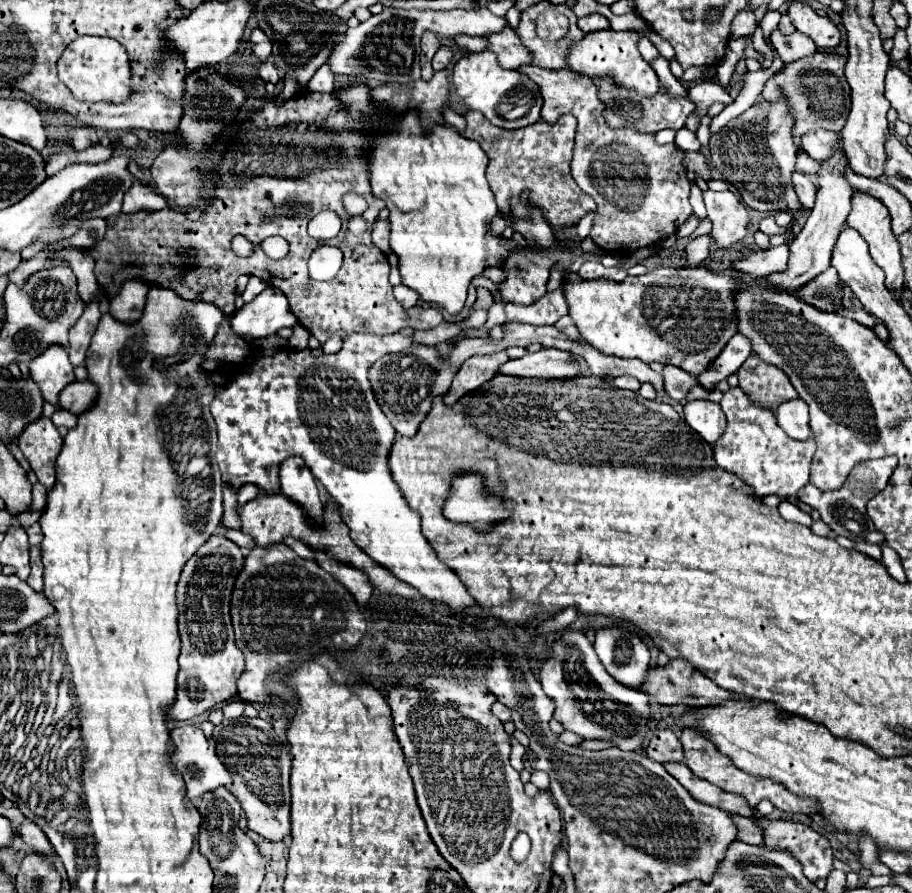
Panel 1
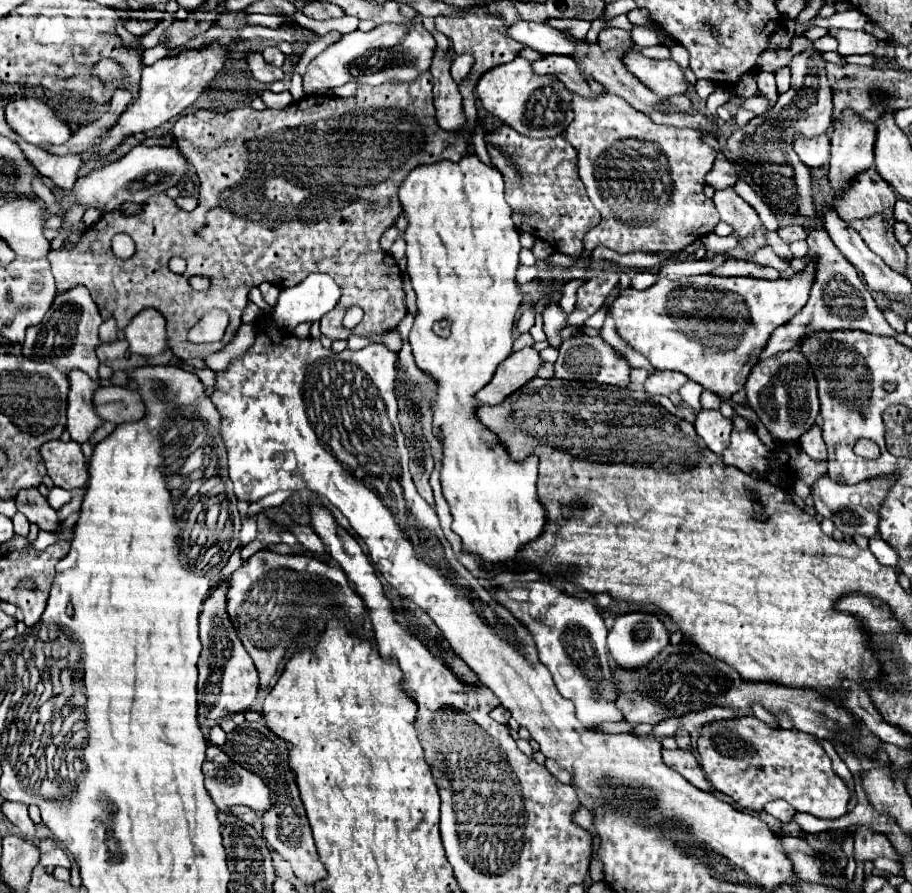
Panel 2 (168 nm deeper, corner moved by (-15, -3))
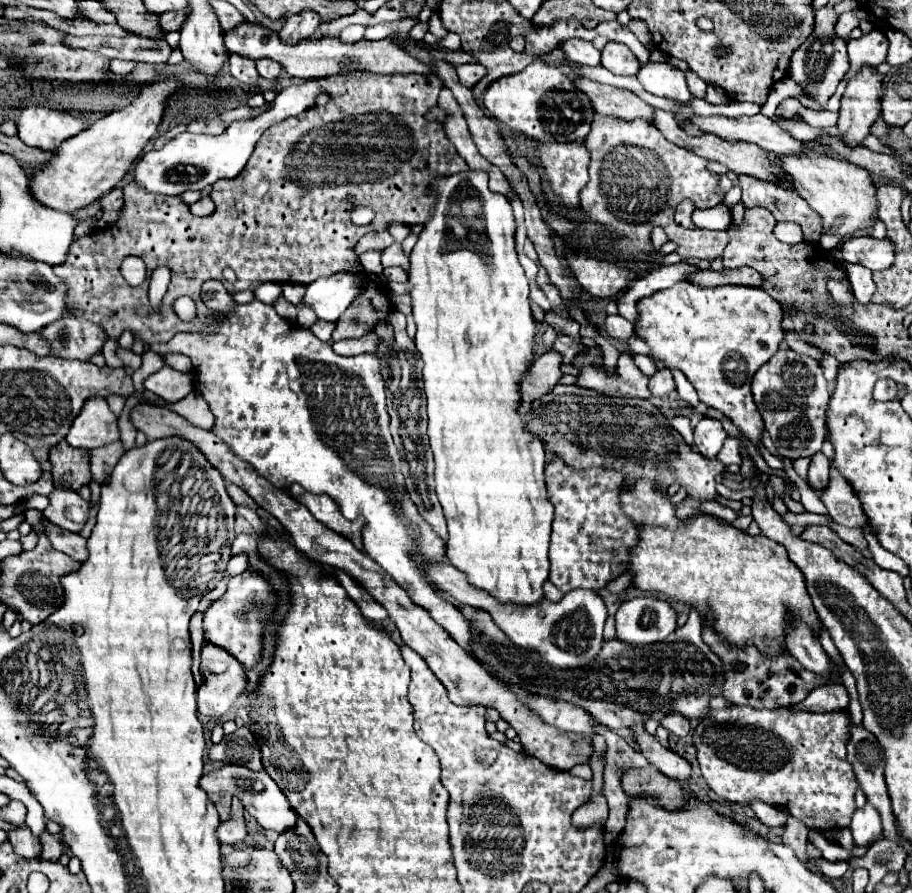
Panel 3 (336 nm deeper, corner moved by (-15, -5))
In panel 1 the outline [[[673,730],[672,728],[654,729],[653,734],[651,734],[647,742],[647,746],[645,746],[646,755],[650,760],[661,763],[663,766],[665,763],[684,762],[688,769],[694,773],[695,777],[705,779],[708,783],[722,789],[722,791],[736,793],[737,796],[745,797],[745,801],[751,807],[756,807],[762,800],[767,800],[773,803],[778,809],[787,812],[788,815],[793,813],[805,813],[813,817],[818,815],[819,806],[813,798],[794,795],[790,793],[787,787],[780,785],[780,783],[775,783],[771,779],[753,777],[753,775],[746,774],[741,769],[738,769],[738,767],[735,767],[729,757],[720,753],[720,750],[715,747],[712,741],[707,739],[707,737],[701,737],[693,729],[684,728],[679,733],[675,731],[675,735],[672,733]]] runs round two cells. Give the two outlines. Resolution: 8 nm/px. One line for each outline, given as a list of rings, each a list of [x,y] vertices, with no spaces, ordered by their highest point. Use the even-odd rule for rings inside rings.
[[[672,728],[654,729],[647,746],[645,746],[646,755],[650,760],[656,763],[681,763],[684,760],[683,747],[678,733]]]
[[[684,728],[678,733],[678,736],[683,747],[683,762],[687,765],[688,769],[694,773],[695,777],[705,779],[708,783],[722,789],[722,791],[736,793],[737,796],[745,797],[745,801],[747,801],[751,807],[756,807],[762,800],[767,800],[773,803],[778,809],[787,812],[788,815],[793,813],[805,813],[813,817],[818,815],[819,806],[816,800],[794,795],[790,793],[787,787],[780,785],[780,783],[775,783],[775,781],[771,779],[753,777],[753,775],[746,774],[741,769],[738,769],[738,767],[735,767],[729,757],[720,753],[720,750],[715,747],[712,741],[707,739],[707,737],[701,737],[698,733],[695,733],[693,729]]]

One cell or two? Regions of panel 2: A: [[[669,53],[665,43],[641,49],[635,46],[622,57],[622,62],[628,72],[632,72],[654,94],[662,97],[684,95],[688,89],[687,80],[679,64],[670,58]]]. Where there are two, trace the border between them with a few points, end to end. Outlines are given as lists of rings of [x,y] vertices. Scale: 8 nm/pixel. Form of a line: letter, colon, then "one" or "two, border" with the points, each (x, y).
A: two, border (640, 49), (642, 53), (651, 58), (669, 58)

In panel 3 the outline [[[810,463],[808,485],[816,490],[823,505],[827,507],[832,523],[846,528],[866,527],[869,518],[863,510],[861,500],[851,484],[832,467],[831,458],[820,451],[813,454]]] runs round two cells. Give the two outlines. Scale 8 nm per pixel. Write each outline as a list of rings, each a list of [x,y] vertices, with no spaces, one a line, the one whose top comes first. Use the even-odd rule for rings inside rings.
[[[823,451],[816,452],[811,457],[808,471],[809,487],[818,491],[824,488],[829,482],[830,469],[832,467],[831,458],[827,458]]]
[[[835,467],[830,469],[828,484],[816,491],[816,494],[827,507],[832,523],[846,528],[864,528],[868,525],[869,518],[861,500]]]

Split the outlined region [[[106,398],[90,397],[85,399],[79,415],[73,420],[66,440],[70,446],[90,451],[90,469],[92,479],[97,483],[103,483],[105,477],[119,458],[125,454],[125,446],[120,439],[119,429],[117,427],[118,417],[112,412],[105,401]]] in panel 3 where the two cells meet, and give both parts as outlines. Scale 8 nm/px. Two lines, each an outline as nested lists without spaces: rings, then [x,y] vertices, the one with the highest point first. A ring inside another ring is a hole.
[[[102,397],[85,399],[66,436],[70,446],[92,451],[120,440],[118,417],[109,409],[105,400]]]
[[[121,439],[107,444],[106,447],[90,451],[92,479],[96,480],[97,483],[103,483],[107,474],[113,470],[123,454],[125,454],[125,446]]]

